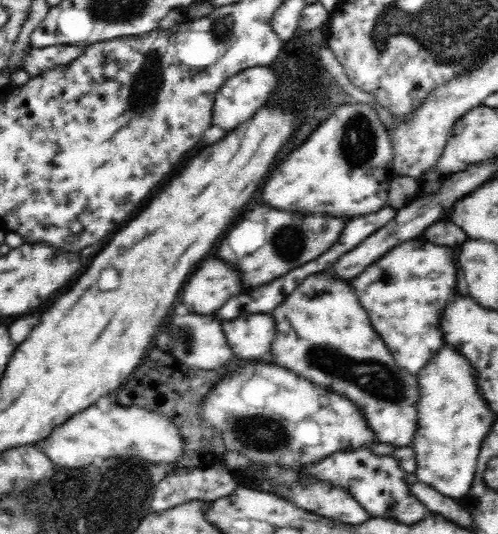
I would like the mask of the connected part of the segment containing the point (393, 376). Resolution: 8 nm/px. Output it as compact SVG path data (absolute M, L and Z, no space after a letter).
M329 272L317 273L315 276L305 278L283 303L269 313L277 329L277 334L269 346L270 362L349 399L361 411L367 429L375 435L377 442L396 447L410 446L417 432L417 376L397 366L393 355L371 326L369 315L363 310L347 280L341 280Z

